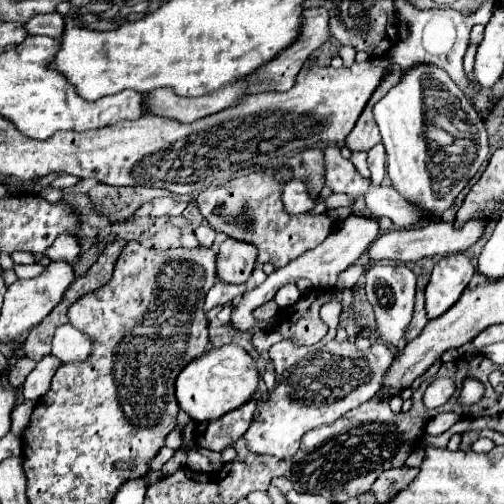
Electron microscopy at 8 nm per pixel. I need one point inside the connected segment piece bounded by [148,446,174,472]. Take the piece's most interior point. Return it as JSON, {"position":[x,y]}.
{"position":[165,454]}

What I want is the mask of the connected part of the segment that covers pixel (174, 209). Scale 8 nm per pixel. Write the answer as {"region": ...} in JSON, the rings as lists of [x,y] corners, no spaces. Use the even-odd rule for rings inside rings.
{"region":[[[173,197],[156,198],[152,201],[154,217],[160,216],[179,216],[186,209],[188,203],[178,201]]]}

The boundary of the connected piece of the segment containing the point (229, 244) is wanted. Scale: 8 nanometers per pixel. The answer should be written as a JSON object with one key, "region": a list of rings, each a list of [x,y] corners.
{"region":[[[228,238],[218,250],[218,276],[228,284],[244,284],[256,266],[258,248],[236,238]]]}

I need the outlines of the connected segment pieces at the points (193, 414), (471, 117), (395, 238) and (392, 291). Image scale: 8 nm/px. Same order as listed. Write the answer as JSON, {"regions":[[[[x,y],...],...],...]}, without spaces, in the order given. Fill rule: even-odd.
{"regions":[[[[224,344],[220,348],[212,348],[212,350],[204,352],[202,356],[198,356],[190,364],[186,364],[176,378],[178,406],[194,422],[220,418],[222,414],[242,406],[242,402],[248,402],[256,390],[258,390],[256,364],[254,364],[252,356],[236,344]]],[[[430,64],[406,70],[400,82],[374,106],[374,118],[386,146],[386,172],[392,186],[410,204],[436,214],[440,220],[480,170],[488,154],[488,136],[482,118],[446,70]],[[468,130],[472,132],[472,142],[456,142],[456,132],[466,134]]],[[[470,220],[464,224],[464,228],[454,228],[446,222],[428,222],[420,228],[398,228],[386,234],[380,234],[368,248],[370,262],[374,260],[398,260],[398,262],[416,262],[426,256],[444,256],[452,252],[462,252],[478,242],[478,238],[484,234],[484,222],[482,220]]],[[[372,264],[366,272],[366,298],[374,306],[376,312],[376,332],[382,340],[402,350],[406,346],[404,342],[404,328],[408,326],[414,310],[414,294],[416,294],[416,276],[414,272],[400,264],[400,266],[380,266]]]]}

